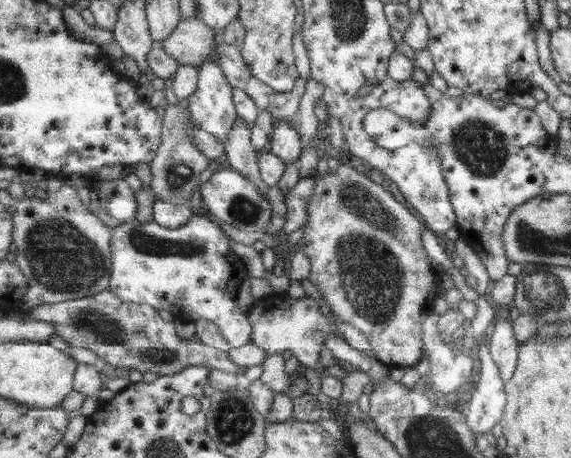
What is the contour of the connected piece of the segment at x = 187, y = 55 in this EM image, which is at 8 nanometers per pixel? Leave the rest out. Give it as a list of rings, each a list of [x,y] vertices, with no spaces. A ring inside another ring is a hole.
[[[200,16],[184,18],[178,22],[176,30],[166,37],[161,47],[175,57],[179,64],[200,69],[206,58],[216,55],[216,30]]]

